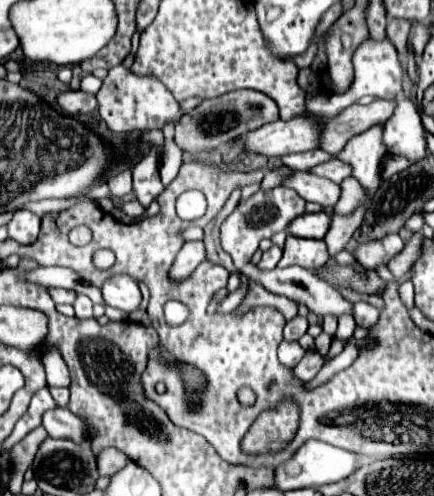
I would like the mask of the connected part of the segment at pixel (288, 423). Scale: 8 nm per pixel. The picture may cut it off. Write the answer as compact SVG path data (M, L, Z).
M284 401L278 409L262 413L244 437L242 447L248 453L282 449L296 433L300 409L294 401Z

